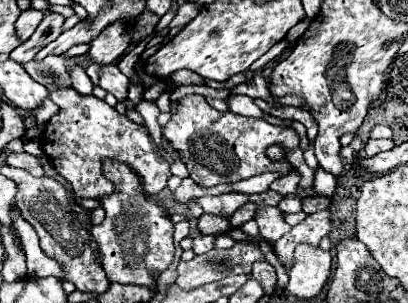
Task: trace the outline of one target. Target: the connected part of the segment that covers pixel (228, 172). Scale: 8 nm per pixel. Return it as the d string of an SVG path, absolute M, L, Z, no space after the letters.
M184 96L178 100L176 114L172 114L170 122L162 128L164 138L172 144L172 148L180 154L186 164L190 178L198 186L216 186L216 184L232 184L262 172L288 172L290 164L286 160L274 164L266 156L266 148L270 144L280 144L286 148L296 148L300 138L296 130L286 126L274 126L264 122L262 118L238 116L232 112L218 112L208 106L204 96Z

